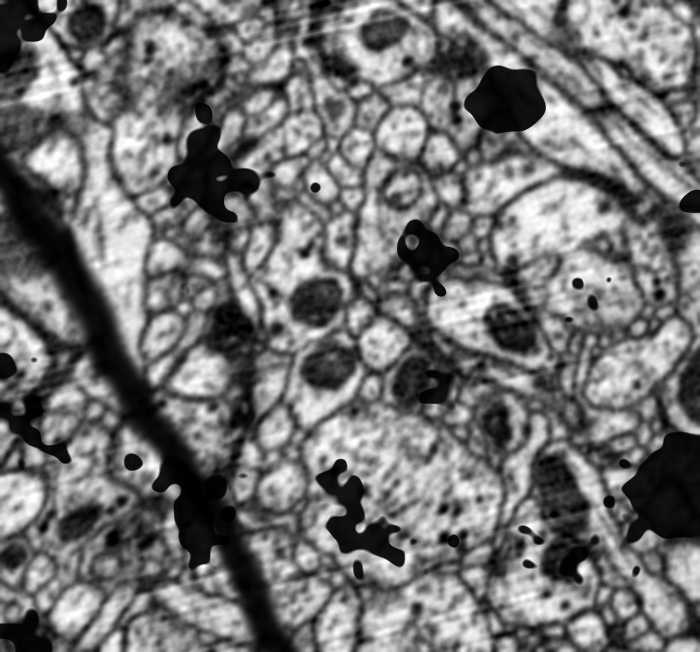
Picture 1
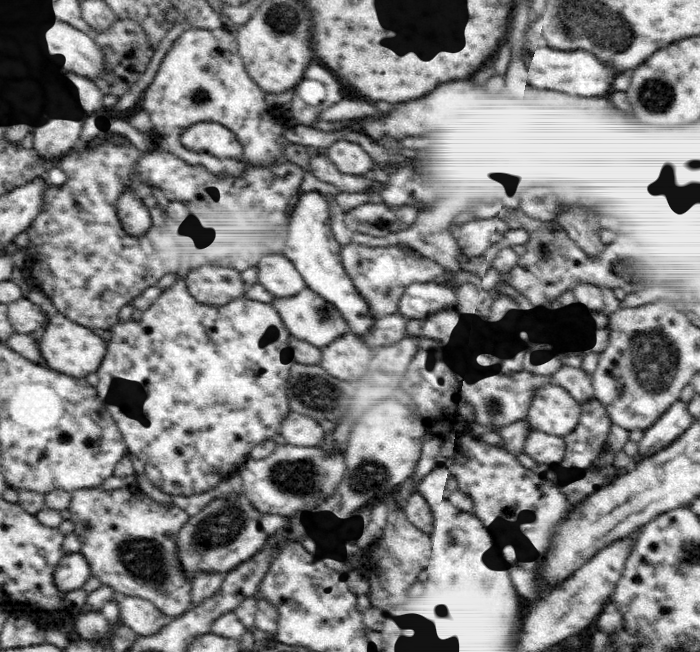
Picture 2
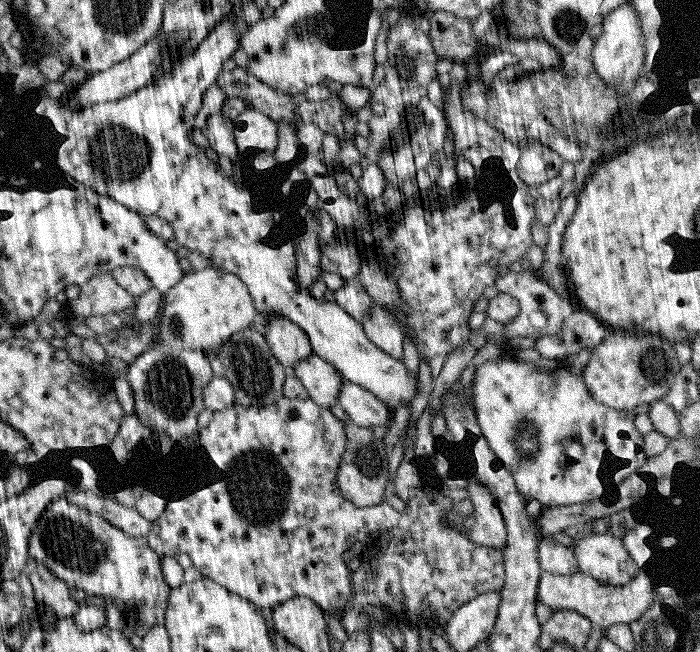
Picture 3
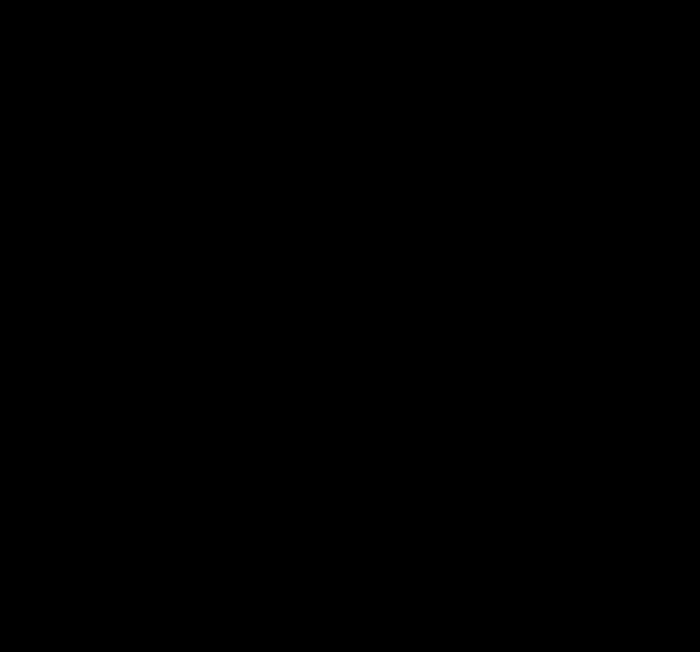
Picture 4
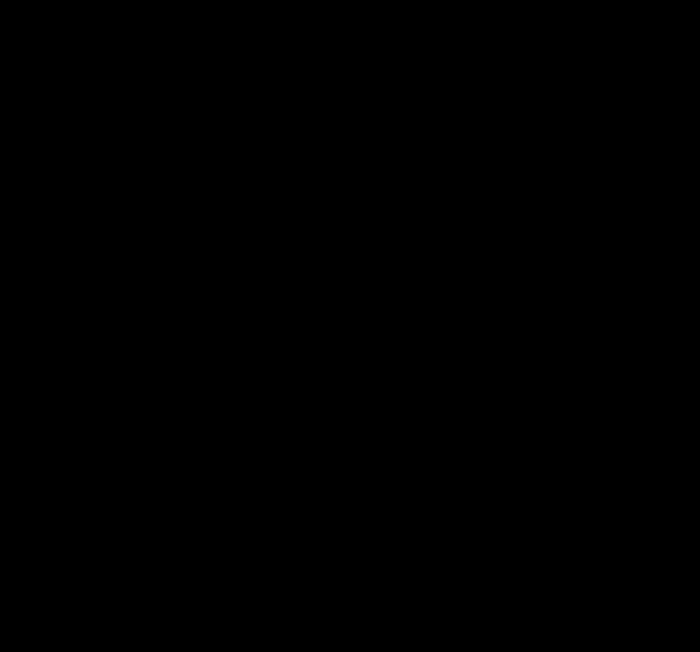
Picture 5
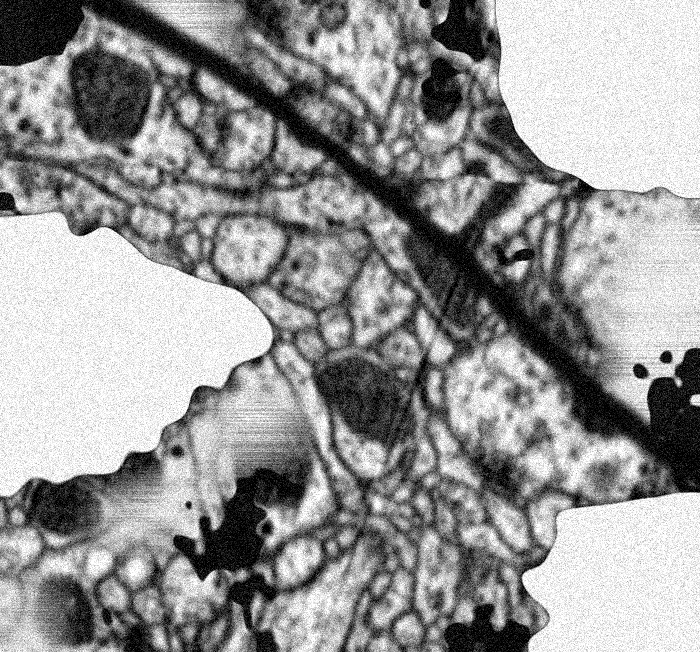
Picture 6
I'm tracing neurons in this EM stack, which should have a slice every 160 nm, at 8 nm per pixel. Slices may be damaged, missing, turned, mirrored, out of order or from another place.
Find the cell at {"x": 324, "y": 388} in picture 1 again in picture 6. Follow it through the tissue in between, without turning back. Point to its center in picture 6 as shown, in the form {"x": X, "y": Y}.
{"x": 284, "y": 314}

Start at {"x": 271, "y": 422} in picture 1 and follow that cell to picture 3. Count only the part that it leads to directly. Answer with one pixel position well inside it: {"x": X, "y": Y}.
{"x": 363, "y": 407}

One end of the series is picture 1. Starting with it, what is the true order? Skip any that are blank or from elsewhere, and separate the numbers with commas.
1, 2, 3, 6

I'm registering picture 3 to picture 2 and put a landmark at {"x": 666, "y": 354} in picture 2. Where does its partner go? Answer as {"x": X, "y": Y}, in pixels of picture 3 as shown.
{"x": 320, "y": 25}

